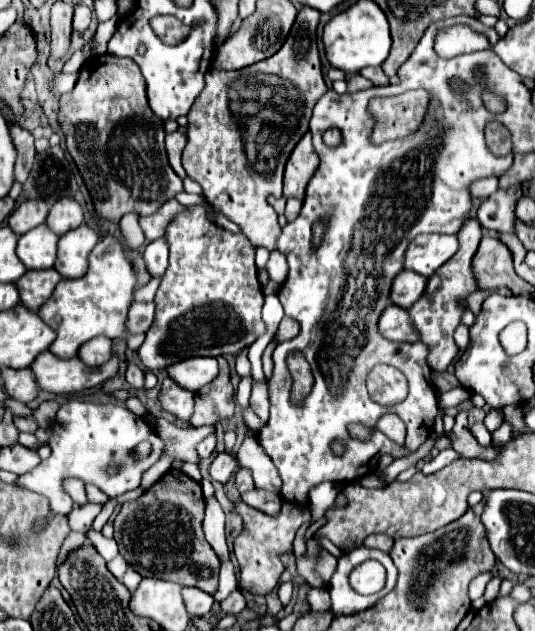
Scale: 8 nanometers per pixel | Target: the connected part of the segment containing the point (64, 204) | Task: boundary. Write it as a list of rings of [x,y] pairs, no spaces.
[[[61,198],[51,206],[51,214],[47,216],[45,224],[55,234],[63,236],[65,232],[69,232],[73,228],[79,228],[83,222],[85,222],[85,214],[83,214],[83,208],[79,206],[79,202],[73,198]]]

